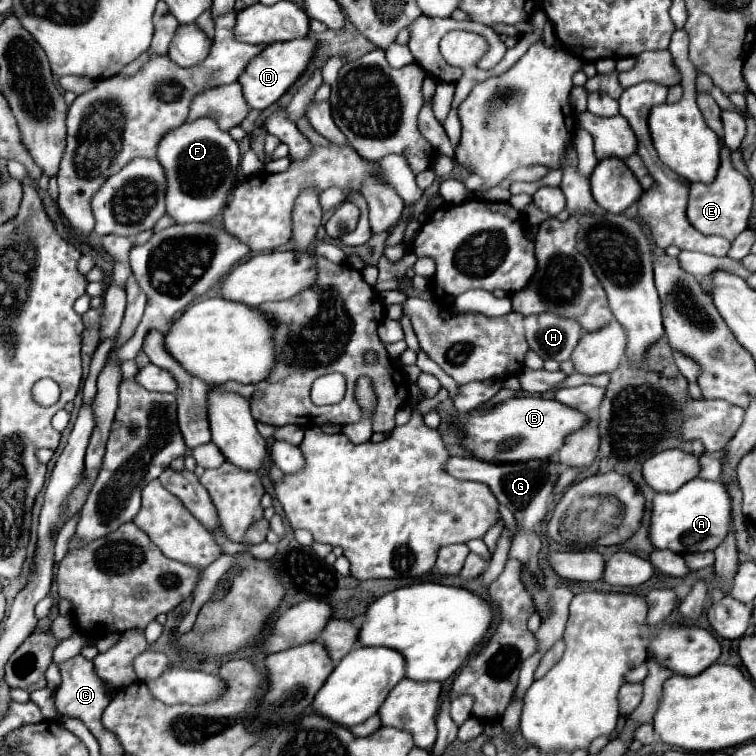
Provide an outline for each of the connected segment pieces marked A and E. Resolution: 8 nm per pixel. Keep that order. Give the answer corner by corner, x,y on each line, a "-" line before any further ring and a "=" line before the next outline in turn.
694,478
672,494
656,494
652,500
652,518
648,528
648,540
658,550
672,550
676,554
714,550
724,536
732,520
732,500
724,484
=
724,146
724,162
720,164
716,182
712,184
692,184
690,186
690,200
688,200
688,220
690,224
700,230
702,234
722,236
726,240
734,240
742,230
748,226
748,216
752,208
752,186
750,180
734,170
730,162
730,150

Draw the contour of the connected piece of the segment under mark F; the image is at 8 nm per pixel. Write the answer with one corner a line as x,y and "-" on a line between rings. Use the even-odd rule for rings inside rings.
202,118
170,130
160,140
160,152
156,158
168,174
166,212
178,224
212,220
224,208
226,196
236,180
240,150
236,140
228,132
222,132
216,122

